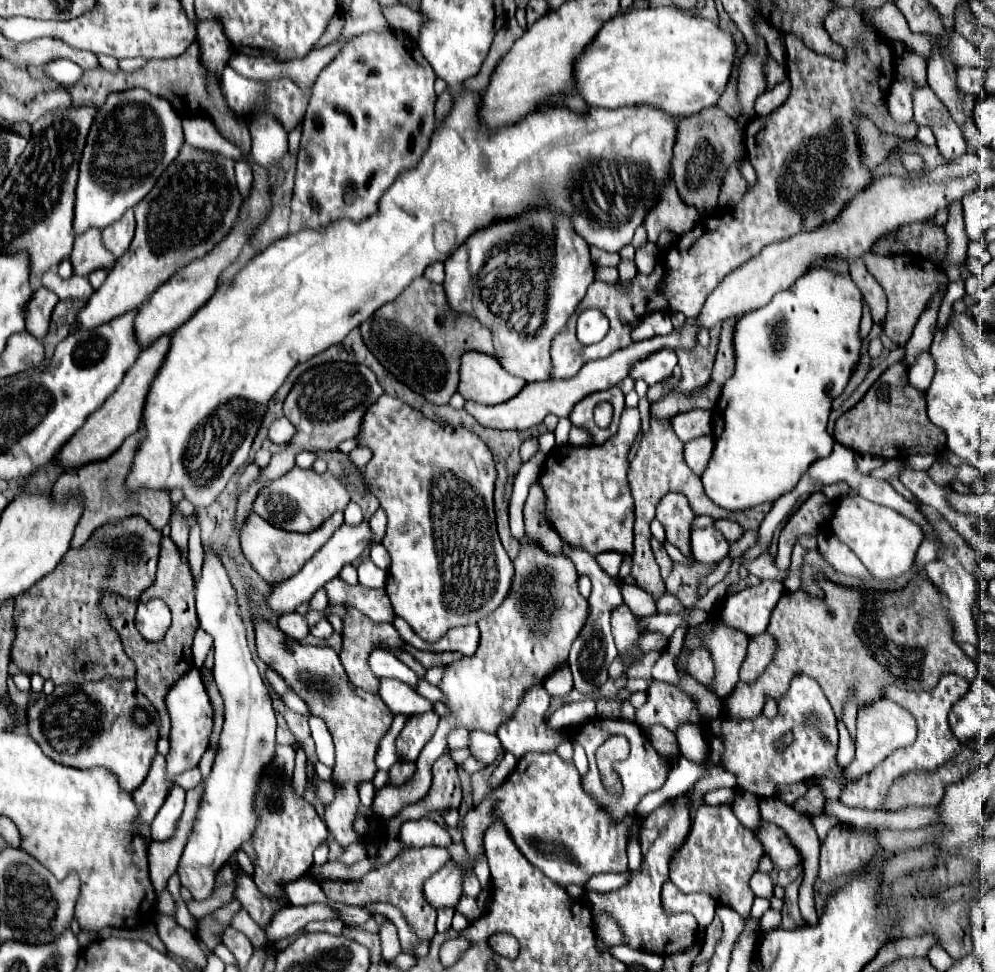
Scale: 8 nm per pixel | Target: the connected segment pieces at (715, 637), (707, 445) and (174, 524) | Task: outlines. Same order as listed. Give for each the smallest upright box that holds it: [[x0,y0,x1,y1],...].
[[707,622,749,698],[685,434,713,474],[169,514,189,556]]

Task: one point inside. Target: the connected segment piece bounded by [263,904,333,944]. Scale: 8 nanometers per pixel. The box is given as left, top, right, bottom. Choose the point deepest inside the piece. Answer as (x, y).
(288, 921)

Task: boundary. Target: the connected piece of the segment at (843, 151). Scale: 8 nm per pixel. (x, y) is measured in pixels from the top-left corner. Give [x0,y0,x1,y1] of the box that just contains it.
[551,8,915,378]

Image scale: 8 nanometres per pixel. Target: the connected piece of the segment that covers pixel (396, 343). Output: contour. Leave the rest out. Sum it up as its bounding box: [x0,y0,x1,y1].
[361,276,495,406]

